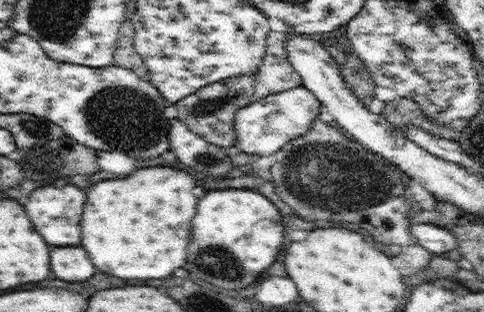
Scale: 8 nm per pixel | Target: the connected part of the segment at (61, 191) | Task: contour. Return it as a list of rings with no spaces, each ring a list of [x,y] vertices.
[[[67,184],[63,188],[45,186],[45,188],[37,188],[37,190],[31,192],[25,208],[29,208],[29,218],[35,226],[35,230],[45,238],[47,244],[51,244],[51,246],[71,246],[71,244],[81,242],[83,202],[85,202],[85,192],[79,190],[73,184]]]

